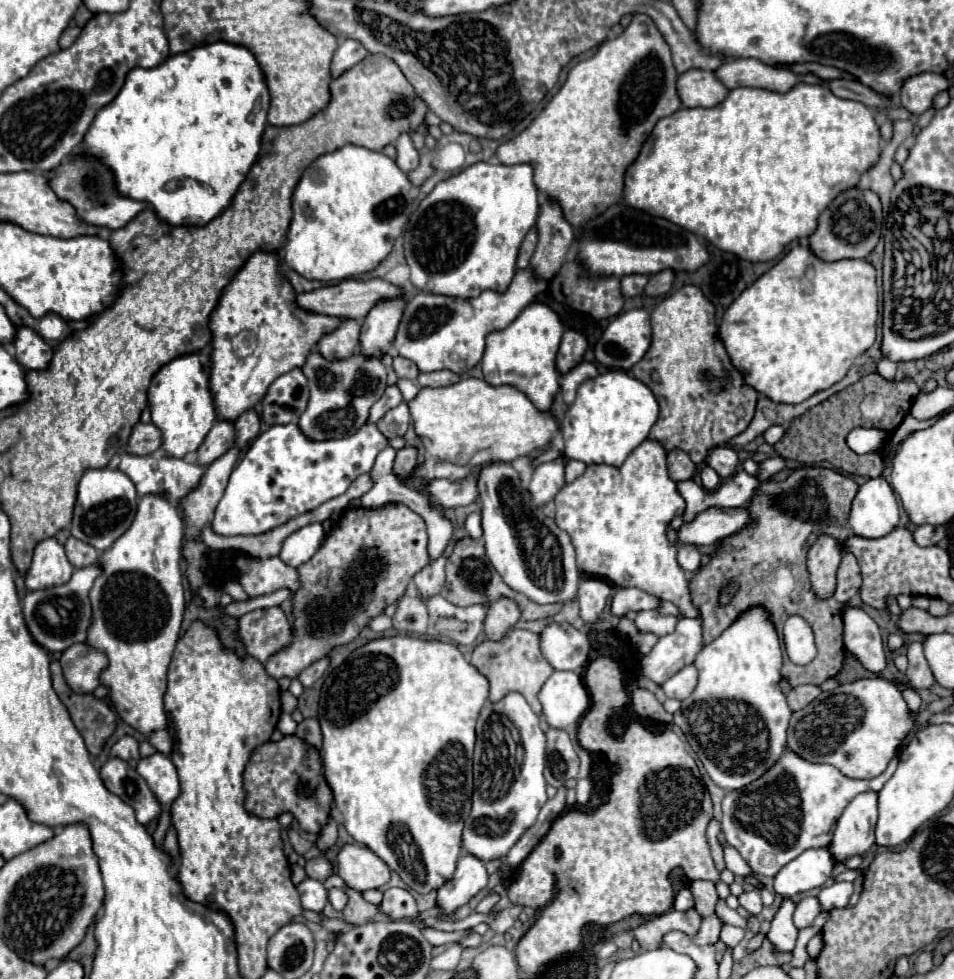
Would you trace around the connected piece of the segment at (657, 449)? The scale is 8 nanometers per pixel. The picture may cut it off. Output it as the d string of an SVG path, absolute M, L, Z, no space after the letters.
M646 439L640 447L636 447L636 451L632 451L620 469L608 465L588 465L576 481L564 485L556 495L556 525L572 537L578 555L578 569L582 573L604 577L620 587L638 587L648 595L672 601L678 605L682 615L700 615L688 599L686 573L678 565L678 551L666 535L672 517L682 515L686 507L682 495L678 493L676 481L672 481L668 475L666 455L668 451L660 441Z

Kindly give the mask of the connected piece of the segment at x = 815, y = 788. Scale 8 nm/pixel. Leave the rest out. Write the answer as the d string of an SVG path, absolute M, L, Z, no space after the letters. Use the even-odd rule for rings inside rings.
M786 749L784 755L756 781L748 783L744 789L730 791L722 799L722 833L726 837L726 843L732 845L744 861L752 867L754 875L762 877L774 877L786 863L790 863L794 857L798 857L806 849L822 849L828 847L834 835L834 827L842 811L848 807L848 803L864 791L880 791L884 783L892 777L896 771L898 759L892 759L888 769L874 777L874 779L852 779L842 775L836 767L824 765L824 763L810 763L802 759L792 749ZM792 783L794 785L794 803L788 803L792 795L786 795L786 791L778 785ZM776 785L776 791L780 795L766 795L764 787Z

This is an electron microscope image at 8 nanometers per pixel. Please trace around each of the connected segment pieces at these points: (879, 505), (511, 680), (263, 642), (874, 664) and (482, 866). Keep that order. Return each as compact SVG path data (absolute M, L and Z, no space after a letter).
M876 477L862 483L850 511L848 523L852 531L860 537L876 539L892 531L898 521L900 505L886 479Z
M514 629L506 637L502 641L482 641L474 649L470 663L490 681L490 701L502 699L508 691L520 691L530 707L540 713L538 693L546 679L554 673L552 665L544 659L540 651L540 635L526 629Z
M266 607L266 609L256 609L250 611L246 615L242 615L238 619L238 631L234 635L238 641L244 643L246 653L254 659L258 659L260 663L266 663L274 653L282 651L284 647L292 645L292 623L288 621L286 613L282 611L282 607Z
M848 605L844 609L844 645L870 673L880 673L886 667L880 629L860 607Z
M464 853L458 861L454 877L444 887L438 889L438 907L442 907L444 913L454 913L486 885L488 885L486 863L470 853Z

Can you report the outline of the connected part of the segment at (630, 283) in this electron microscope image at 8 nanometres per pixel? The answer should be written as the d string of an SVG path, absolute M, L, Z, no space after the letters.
M626 275L626 277L622 277L620 283L622 283L622 293L628 297L634 297L644 291L648 277L646 275Z

